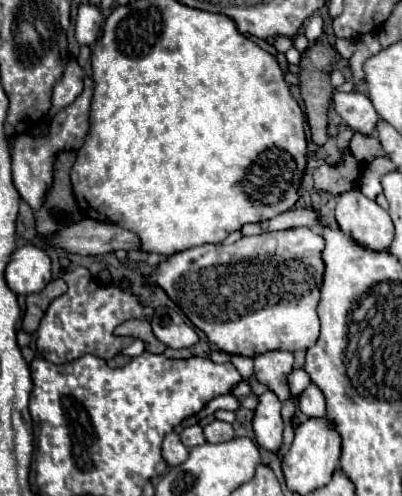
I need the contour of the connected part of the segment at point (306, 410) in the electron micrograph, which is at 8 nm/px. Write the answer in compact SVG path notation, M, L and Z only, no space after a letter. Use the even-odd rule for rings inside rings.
M310 385L298 399L298 407L306 417L324 417L326 401L316 385Z

